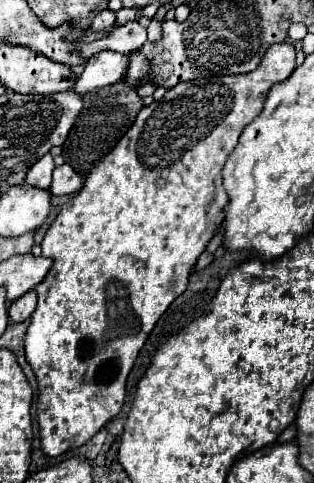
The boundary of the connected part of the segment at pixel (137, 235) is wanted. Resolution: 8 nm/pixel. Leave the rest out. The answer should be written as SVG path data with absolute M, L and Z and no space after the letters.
M288 42L274 44L274 46L270 46L270 50L266 50L260 66L254 72L240 74L240 76L198 78L194 82L180 82L178 86L170 88L160 100L154 100L150 106L144 106L138 112L136 122L122 136L122 140L116 144L116 148L88 174L82 190L68 204L62 206L60 214L56 216L54 224L50 226L50 230L46 232L46 236L42 240L42 256L50 256L54 260L54 266L50 268L46 278L36 286L38 306L30 318L30 326L28 326L28 332L24 338L26 360L38 378L36 418L38 418L38 426L40 426L41 449L46 455L57 457L67 452L69 448L84 446L106 422L114 420L120 414L120 410L124 406L124 398L126 398L126 378L134 366L134 360L136 360L140 348L144 346L144 342L146 342L148 334L152 332L152 328L156 326L158 318L186 290L192 266L196 264L198 256L206 250L206 244L212 240L214 232L222 224L224 208L228 202L228 194L222 186L222 174L220 174L222 166L224 166L226 158L230 156L230 152L234 150L236 140L238 140L240 132L244 130L244 126L250 124L262 112L264 100L266 100L266 94L270 92L270 88L276 82L284 82L296 68L294 56L296 56L296 50L292 44L288 44Z

